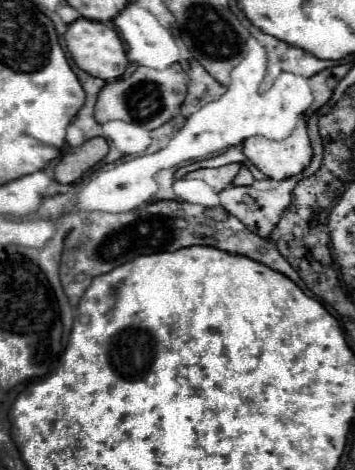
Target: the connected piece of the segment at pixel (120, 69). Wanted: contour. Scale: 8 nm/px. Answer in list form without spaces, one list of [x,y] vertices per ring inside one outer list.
[[[78,18],[68,26],[64,38],[66,38],[68,52],[70,52],[72,60],[76,62],[76,66],[82,68],[84,72],[88,72],[90,76],[110,80],[110,78],[118,78],[118,76],[124,74],[124,68],[128,66],[128,60],[126,60],[122,40],[118,38],[112,24],[102,24],[102,22],[92,22],[92,20],[86,20],[86,18]]]

